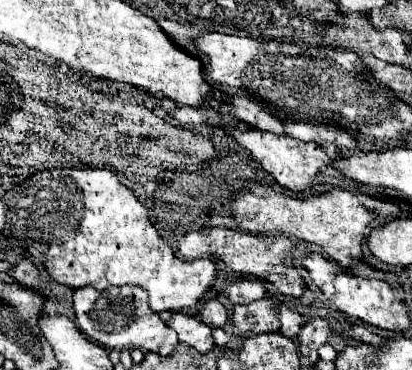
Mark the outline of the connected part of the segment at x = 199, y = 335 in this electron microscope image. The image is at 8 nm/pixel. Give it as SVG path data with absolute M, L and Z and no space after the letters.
M172 314L166 324L178 332L180 342L196 348L202 354L206 354L214 348L214 340L210 336L210 326L202 324L198 318L186 316L186 314Z

